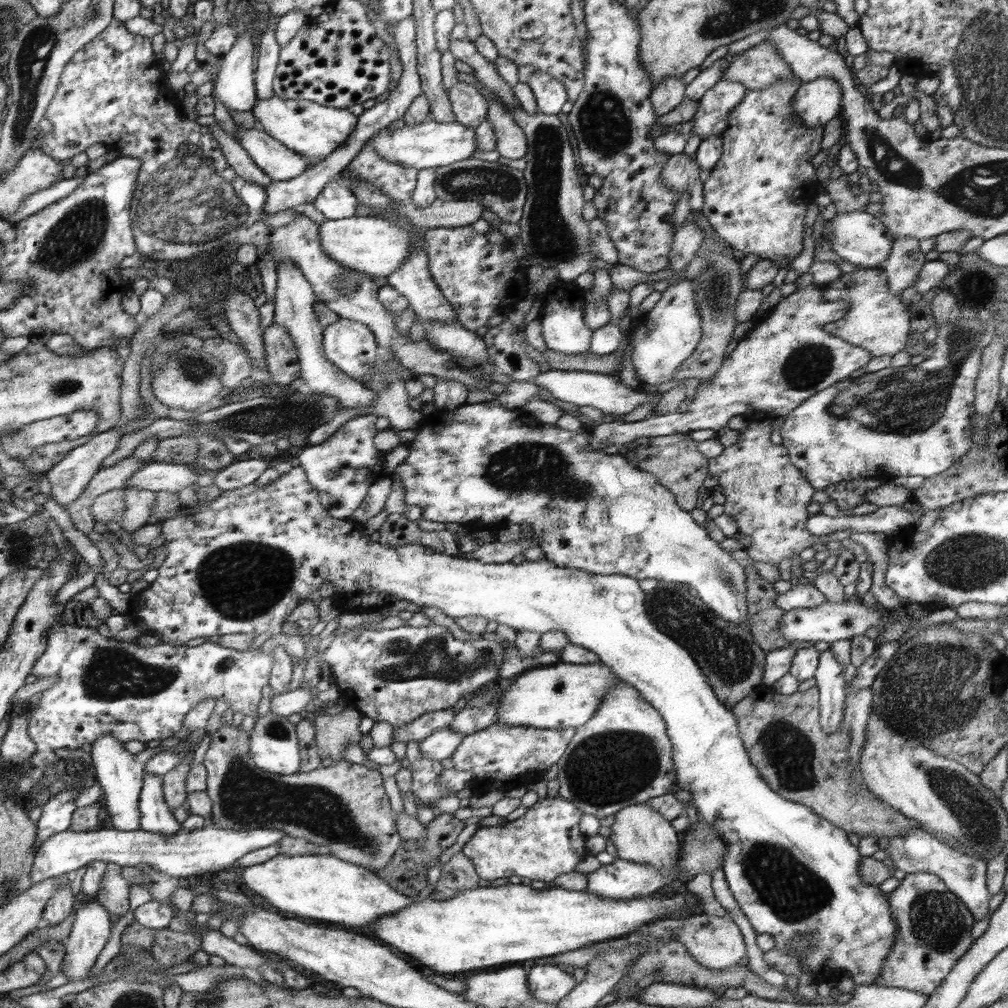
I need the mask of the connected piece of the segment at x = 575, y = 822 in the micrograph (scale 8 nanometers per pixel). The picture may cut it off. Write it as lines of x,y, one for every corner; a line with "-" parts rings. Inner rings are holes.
560,794
539,798
534,806
528,808
524,816
514,822
508,821
504,826
480,827
464,845
462,851
472,861
476,874
484,880
499,883
511,876
521,876
523,880
536,882
538,886
552,885
552,881
560,874
574,872
576,864
589,854
585,848
587,837
579,829
582,816
582,810
578,810
577,805

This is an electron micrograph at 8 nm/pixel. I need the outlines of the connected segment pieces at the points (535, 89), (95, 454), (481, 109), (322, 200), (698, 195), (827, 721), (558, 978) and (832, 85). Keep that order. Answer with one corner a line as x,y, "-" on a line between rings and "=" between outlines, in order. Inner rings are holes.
545,72
532,73
527,82
530,86
537,108
544,114
557,115
568,100
566,87
=
111,428
106,432
97,434
84,445
67,452
58,464
46,471
45,476
48,478
48,483
52,485
52,491
49,496
65,508
72,504
88,487
88,483
92,481
92,478
101,468
102,461
116,450
122,436
120,429
=
465,82
462,88
452,88
452,109
454,122
472,127
474,130
487,119
489,102
487,98
=
338,180
328,182
313,204
327,220
352,218
359,206
353,190
=
688,154
670,155
661,170
663,183
678,194
690,195
690,209
700,212
704,206
704,174
700,165
=
831,646
819,653
815,673
818,687
820,726
824,734
834,734
843,724
843,707
846,698
845,666
840,664
=
534,963
527,971
527,989
536,1000
555,1004
570,994
576,980
561,967
=
822,77
815,78
810,82
802,82
793,98
793,109
799,121
807,127
821,126
824,128
827,122
841,112
842,87
835,78

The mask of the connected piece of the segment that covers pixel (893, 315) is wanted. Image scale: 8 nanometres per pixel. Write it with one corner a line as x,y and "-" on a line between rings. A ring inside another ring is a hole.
880,268
862,269
849,274
842,273
838,282
822,286
822,298
827,301
845,300
851,306
844,318
827,322
822,329
849,344
864,348
872,357
893,356
904,351
911,334
911,314
900,299
901,295
890,290
886,278
886,274

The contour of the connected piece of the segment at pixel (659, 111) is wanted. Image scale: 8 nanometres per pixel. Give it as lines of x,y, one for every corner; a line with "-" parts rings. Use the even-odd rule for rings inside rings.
668,75
653,87
650,100
653,102
657,116
668,114
684,100
687,84
682,77

